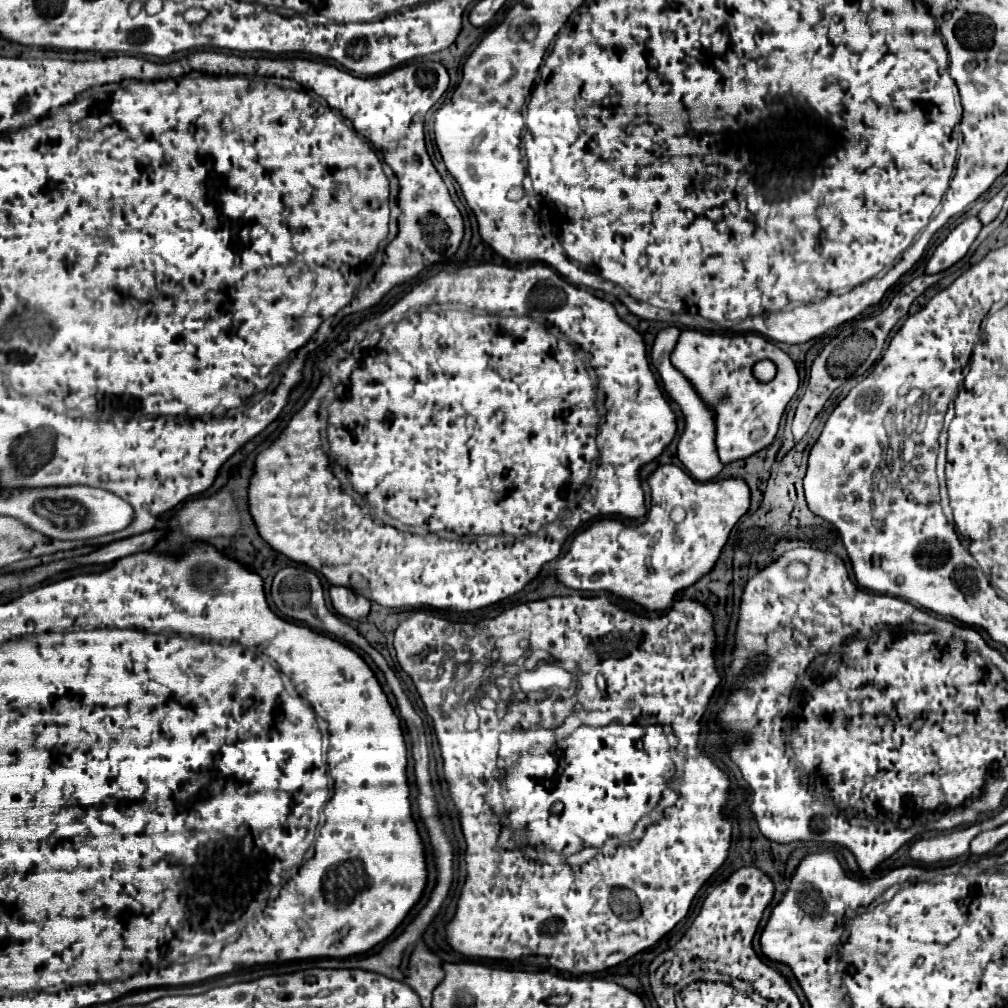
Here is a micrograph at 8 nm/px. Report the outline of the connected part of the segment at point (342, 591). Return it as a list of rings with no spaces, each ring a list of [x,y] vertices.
[[[330,586],[330,600],[334,610],[348,620],[366,618],[370,612],[370,602],[364,600],[364,596],[356,596],[350,588],[344,586]]]

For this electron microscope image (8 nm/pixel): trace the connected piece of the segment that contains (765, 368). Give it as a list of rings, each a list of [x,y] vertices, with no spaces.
[[[760,360],[754,364],[754,378],[760,382],[768,382],[776,376],[776,364],[772,360]]]

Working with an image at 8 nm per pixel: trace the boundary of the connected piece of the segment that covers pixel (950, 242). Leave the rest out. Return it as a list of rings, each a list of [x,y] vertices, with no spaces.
[[[970,216],[960,226],[956,226],[950,232],[950,236],[936,248],[932,258],[928,260],[926,274],[938,274],[950,268],[952,264],[956,264],[960,258],[964,258],[968,248],[976,240],[980,228],[982,228],[982,222],[976,216]]]

